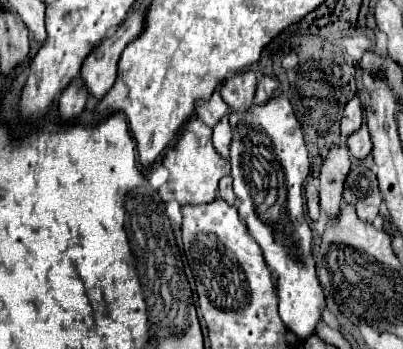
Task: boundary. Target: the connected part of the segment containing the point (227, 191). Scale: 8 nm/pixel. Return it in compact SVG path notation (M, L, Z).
M225 175L221 181L219 181L219 197L221 199L225 199L229 205L235 205L235 201L237 201L237 197L235 197L235 193L233 193L233 179L231 179L231 175Z

